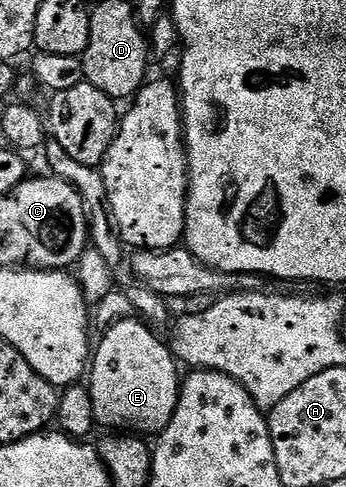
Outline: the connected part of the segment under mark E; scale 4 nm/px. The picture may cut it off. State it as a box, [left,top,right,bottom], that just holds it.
[89,318,181,434]

